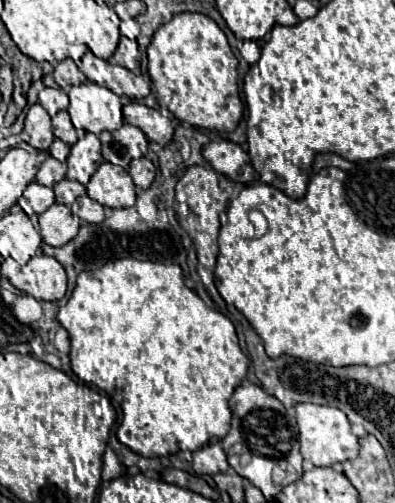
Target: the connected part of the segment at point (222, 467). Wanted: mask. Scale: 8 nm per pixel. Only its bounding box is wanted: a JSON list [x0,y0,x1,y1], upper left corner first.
[193,443,229,475]

